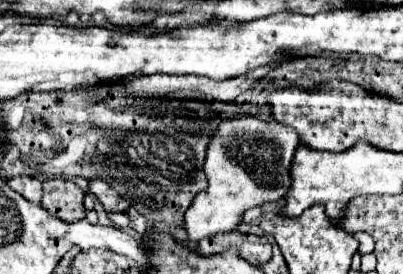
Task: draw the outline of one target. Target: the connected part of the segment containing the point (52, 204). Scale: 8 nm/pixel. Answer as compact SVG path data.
M46 180L42 208L64 222L76 222L86 216L84 192L70 180Z

